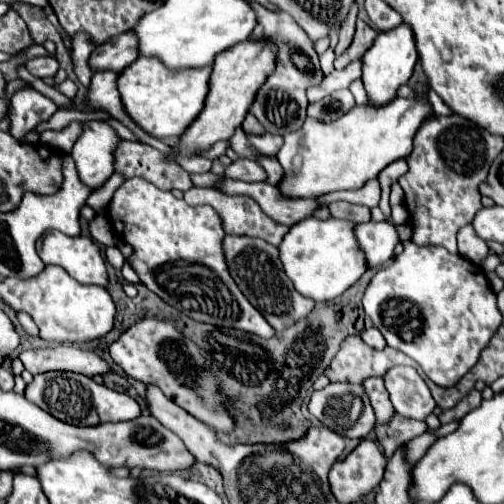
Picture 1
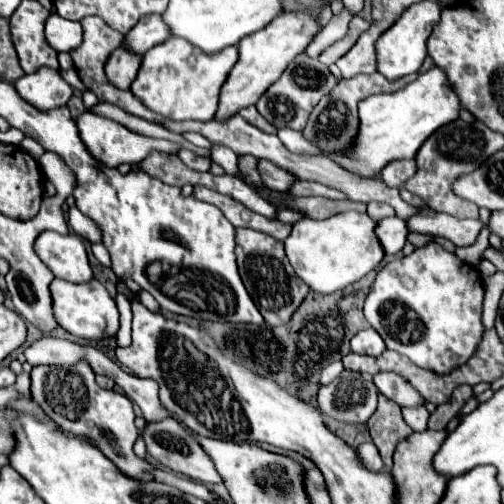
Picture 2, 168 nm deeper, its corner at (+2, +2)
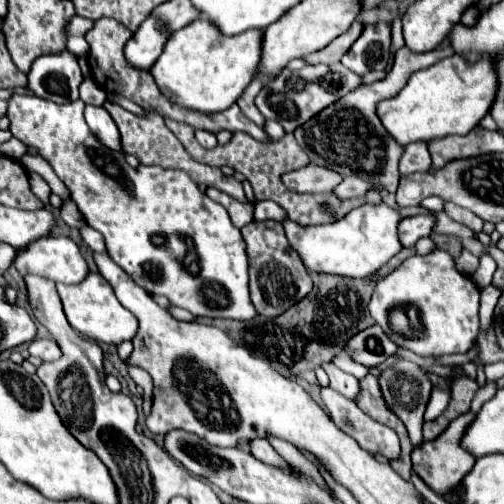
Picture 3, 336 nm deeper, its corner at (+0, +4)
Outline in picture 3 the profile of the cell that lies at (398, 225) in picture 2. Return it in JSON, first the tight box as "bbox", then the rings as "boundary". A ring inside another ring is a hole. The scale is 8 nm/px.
{"bbox":[398,216,434,248],"boundary":[[[412,216],[412,218],[402,218],[398,224],[398,236],[404,248],[412,248],[416,244],[418,238],[422,236],[430,236],[434,226],[434,218],[432,216]]]}

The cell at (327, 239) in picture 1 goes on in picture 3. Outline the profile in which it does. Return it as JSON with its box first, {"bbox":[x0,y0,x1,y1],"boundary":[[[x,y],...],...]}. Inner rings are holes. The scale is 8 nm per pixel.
{"bbox":[284,204,402,278],"boundary":[[[364,204],[352,212],[348,212],[342,220],[336,220],[332,224],[322,224],[322,226],[300,226],[292,220],[284,220],[284,230],[288,236],[290,246],[298,252],[304,268],[308,272],[318,272],[318,274],[336,274],[336,276],[348,276],[348,278],[366,278],[374,274],[378,268],[382,268],[392,256],[396,256],[402,250],[402,244],[398,240],[398,226],[400,214],[386,204]]]}

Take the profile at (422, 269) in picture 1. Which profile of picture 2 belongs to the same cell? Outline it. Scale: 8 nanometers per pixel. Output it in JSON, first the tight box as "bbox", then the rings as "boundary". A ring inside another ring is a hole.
{"bbox":[364,244,484,374],"boundary":[[[426,244],[416,248],[410,256],[388,262],[378,272],[364,302],[364,316],[390,350],[408,356],[420,368],[446,374],[464,364],[480,344],[482,300],[484,286],[480,272],[462,262],[456,254],[444,250],[440,244]],[[384,302],[400,302],[414,310],[424,326],[422,332],[384,332],[384,316],[380,312]]]}

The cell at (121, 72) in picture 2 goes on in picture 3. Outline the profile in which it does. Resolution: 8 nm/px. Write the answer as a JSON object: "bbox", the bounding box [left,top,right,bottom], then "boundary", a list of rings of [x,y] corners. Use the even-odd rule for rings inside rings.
{"bbox":[124,16,168,70],"boundary":[[[148,16],[124,46],[126,62],[136,70],[150,70],[164,48],[168,34],[160,32],[160,22]]]}

